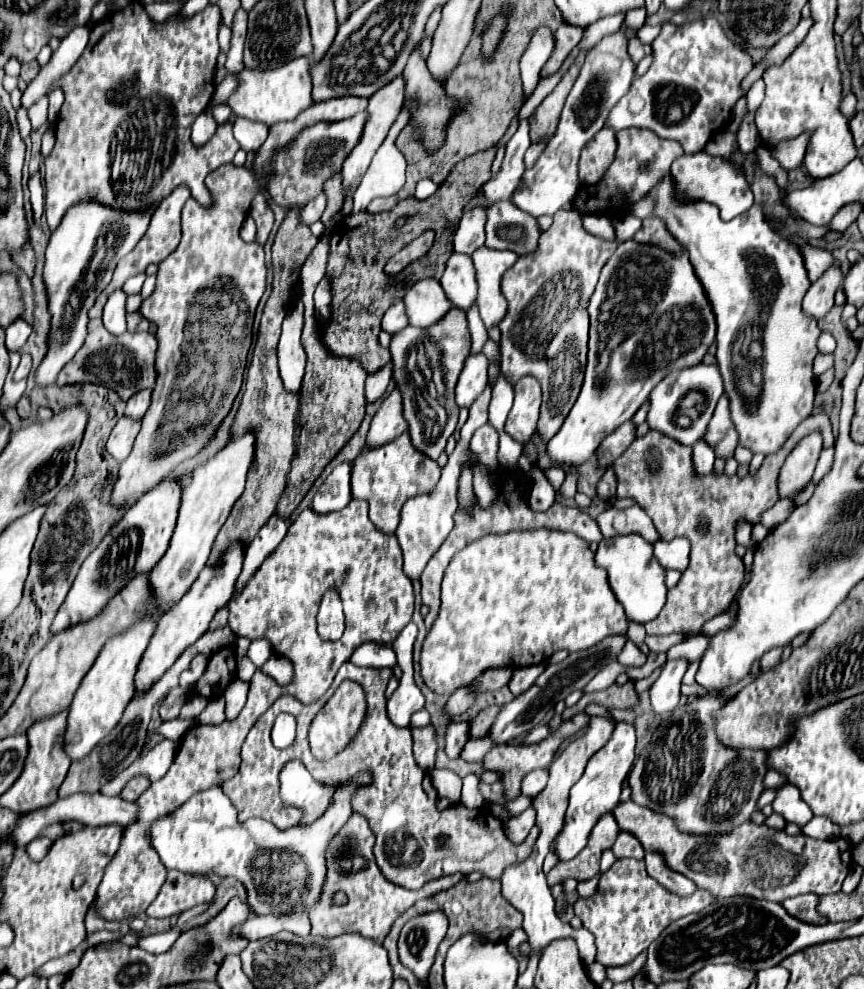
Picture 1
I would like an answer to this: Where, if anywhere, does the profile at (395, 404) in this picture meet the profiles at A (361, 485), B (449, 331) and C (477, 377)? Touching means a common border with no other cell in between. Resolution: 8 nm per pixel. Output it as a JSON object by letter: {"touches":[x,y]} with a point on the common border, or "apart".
{"A":{"touches":[385,443]},"B":{"touches":[402,408]},"C":"apart"}

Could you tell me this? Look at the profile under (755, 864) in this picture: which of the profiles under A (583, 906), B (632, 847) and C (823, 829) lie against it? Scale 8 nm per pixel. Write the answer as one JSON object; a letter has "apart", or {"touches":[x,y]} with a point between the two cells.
{"A":{"touches":[709,891]},"B":{"touches":[634,838]},"C":{"touches":[819,839]}}

